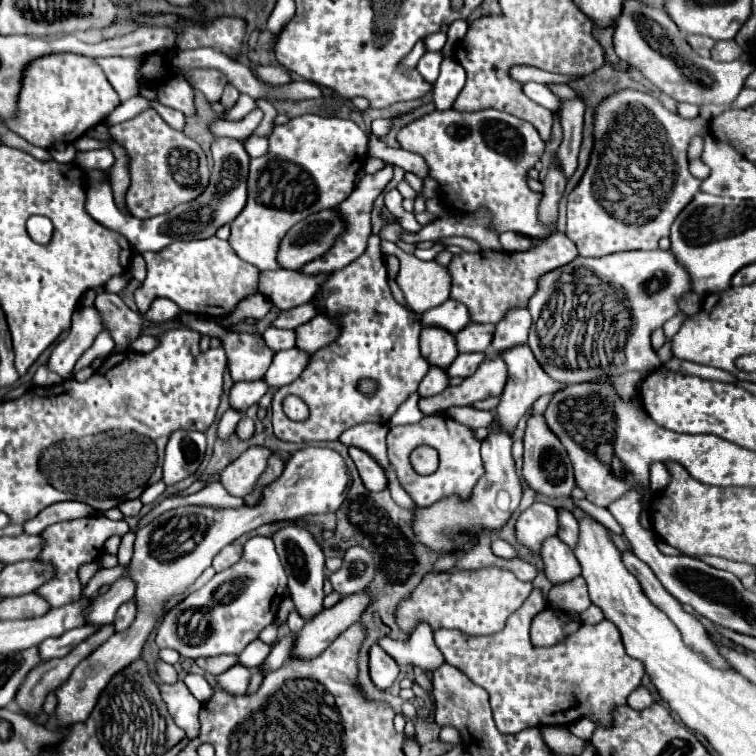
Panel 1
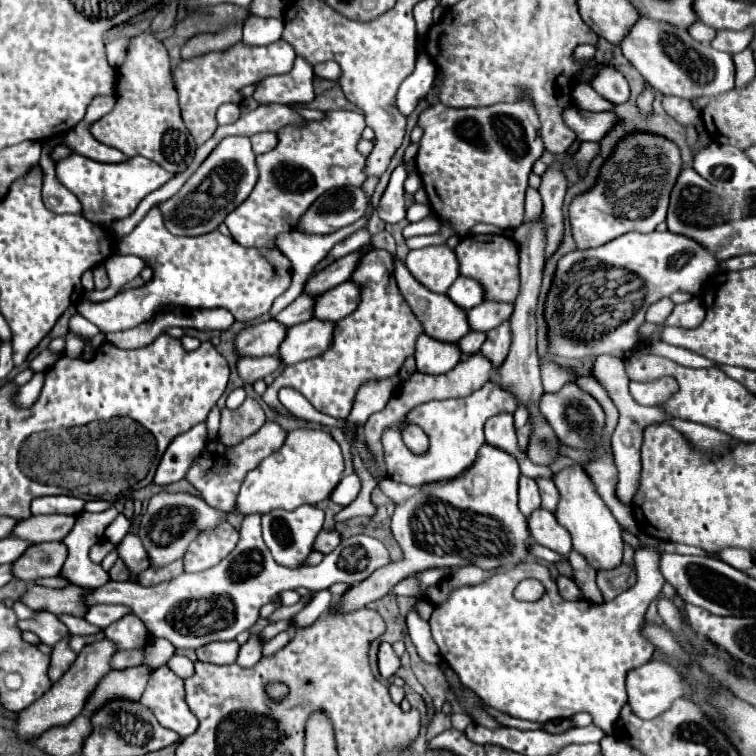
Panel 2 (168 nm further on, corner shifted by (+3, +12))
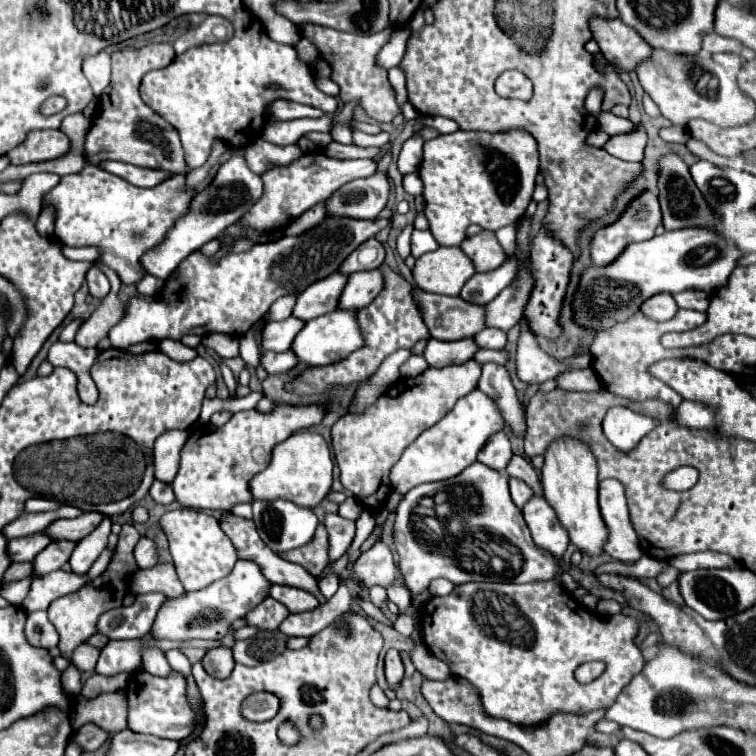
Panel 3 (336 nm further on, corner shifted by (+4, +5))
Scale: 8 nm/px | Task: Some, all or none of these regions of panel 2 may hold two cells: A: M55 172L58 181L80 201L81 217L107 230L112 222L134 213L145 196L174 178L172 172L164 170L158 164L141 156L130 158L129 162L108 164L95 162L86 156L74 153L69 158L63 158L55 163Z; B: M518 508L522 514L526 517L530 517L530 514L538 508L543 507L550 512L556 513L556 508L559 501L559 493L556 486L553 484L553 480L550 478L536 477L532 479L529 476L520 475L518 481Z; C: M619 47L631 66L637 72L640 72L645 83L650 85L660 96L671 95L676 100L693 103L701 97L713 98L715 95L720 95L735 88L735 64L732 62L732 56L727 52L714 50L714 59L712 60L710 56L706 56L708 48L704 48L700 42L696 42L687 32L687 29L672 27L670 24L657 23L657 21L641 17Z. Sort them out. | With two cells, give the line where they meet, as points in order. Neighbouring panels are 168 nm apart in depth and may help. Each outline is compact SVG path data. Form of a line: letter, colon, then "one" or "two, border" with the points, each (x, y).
A: one
B: two, border (535, 479), (539, 493), (541, 506)
C: one

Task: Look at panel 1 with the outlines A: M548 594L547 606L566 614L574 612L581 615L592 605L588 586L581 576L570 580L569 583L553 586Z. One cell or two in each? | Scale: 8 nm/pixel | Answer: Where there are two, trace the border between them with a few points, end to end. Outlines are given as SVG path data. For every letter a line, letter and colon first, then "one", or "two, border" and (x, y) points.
A: one

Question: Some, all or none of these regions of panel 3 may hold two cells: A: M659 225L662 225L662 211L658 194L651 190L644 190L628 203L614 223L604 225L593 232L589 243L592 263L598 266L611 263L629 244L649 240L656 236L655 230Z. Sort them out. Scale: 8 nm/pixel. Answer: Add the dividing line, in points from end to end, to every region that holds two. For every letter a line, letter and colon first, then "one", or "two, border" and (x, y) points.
A: one

